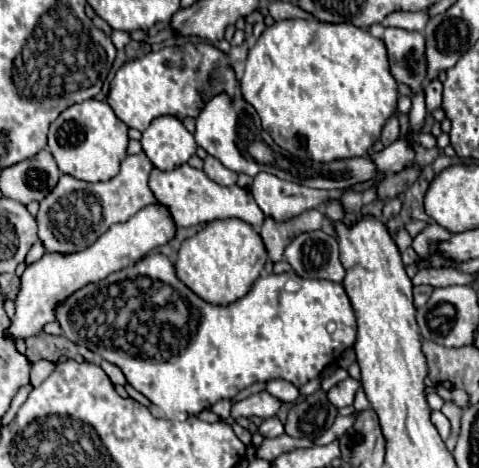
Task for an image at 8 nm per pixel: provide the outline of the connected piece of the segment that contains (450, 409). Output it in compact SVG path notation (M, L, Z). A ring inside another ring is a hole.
M445 402L443 404L443 408L441 408L441 412L449 418L449 422L451 423L451 436L448 439L448 450L450 452L453 452L454 446L457 442L457 437L460 432L460 422L461 422L461 416L462 416L462 409L455 404L455 402Z

